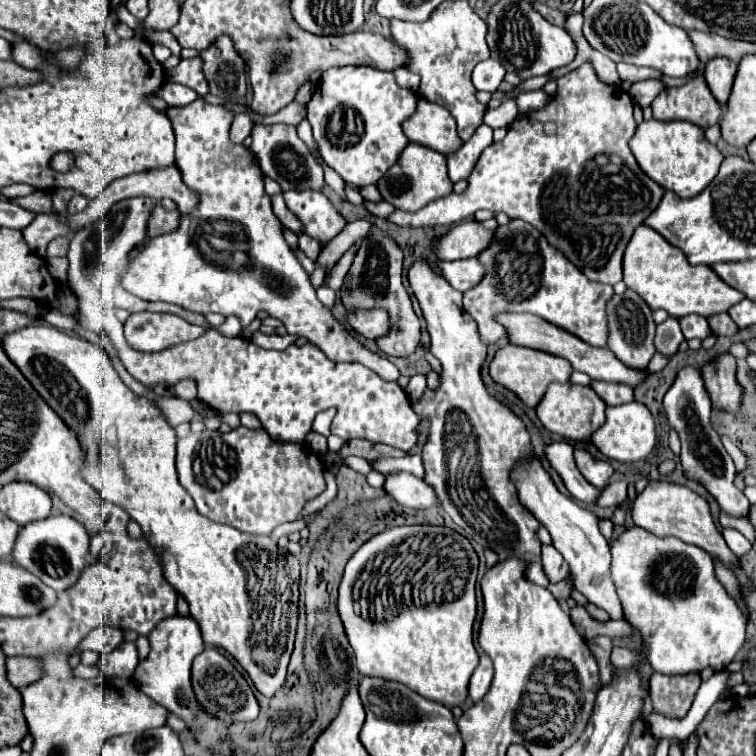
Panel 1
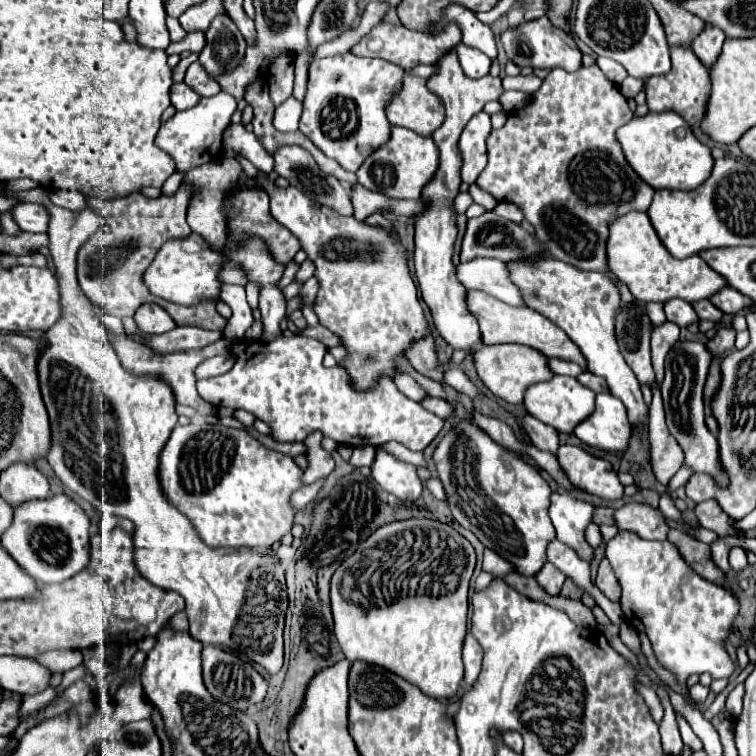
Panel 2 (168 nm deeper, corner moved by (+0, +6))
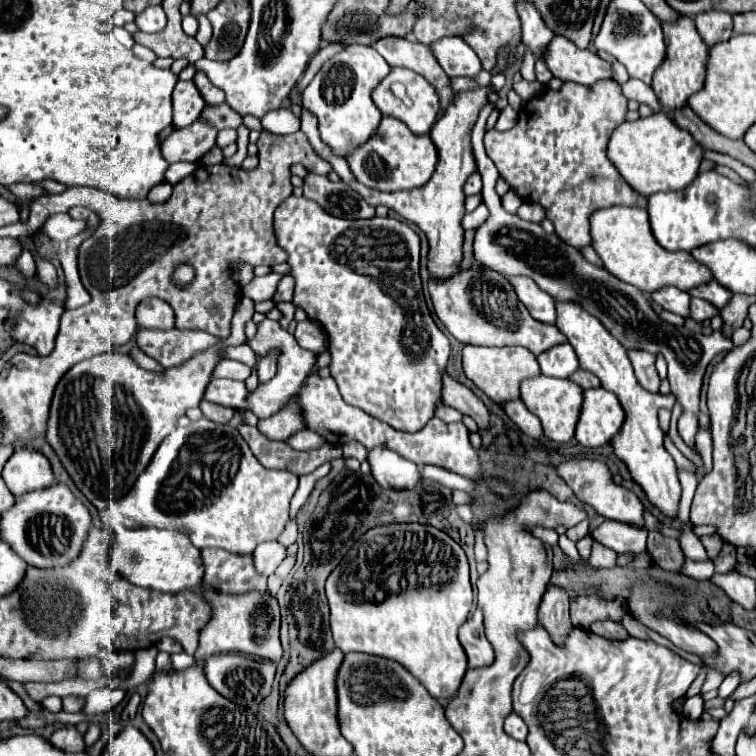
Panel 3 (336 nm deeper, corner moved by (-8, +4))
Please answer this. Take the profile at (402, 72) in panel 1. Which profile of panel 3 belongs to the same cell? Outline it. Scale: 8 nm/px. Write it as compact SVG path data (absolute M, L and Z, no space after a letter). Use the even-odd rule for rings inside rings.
M458 36L452 38L442 38L434 46L436 58L444 72L454 78L454 76L476 76L482 72L482 64L478 54Z

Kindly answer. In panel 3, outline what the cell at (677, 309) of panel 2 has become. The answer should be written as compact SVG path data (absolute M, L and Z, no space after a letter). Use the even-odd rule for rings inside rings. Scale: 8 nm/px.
M662 288L652 294L652 300L658 302L668 312L674 312L682 318L690 318L690 294L684 290Z

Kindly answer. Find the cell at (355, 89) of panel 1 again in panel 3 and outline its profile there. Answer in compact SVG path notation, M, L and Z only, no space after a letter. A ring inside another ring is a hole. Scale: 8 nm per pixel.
M354 44L324 62L314 80L306 86L302 106L318 118L320 138L326 146L332 148L336 156L346 160L350 152L362 146L362 142L368 142L370 136L374 136L374 130L378 130L382 112L374 106L372 92L390 70L390 64L370 46Z

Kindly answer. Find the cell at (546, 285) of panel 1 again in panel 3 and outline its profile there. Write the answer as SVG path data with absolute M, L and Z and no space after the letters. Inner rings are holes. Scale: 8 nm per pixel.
M554 300L554 302L556 302L556 314L558 314L556 326L566 334L568 342L576 350L580 366L584 370L596 374L602 382L602 388L614 392L626 412L622 432L618 436L614 436L614 440L612 440L616 456L626 462L632 478L644 488L648 500L656 508L660 508L664 514L676 516L678 500L680 500L678 470L676 470L672 456L664 448L664 432L658 424L658 410L663 407L672 408L676 403L675 396L672 393L665 396L650 394L648 390L642 390L642 386L638 386L638 380L630 366L626 348L606 330L606 326L602 326L602 322L598 322L598 318L592 318L592 314L582 310L582 306L578 306L576 302L570 302L570 300L568 302Z

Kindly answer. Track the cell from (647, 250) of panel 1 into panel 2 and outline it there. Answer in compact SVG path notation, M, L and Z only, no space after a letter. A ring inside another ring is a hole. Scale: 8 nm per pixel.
M628 212L618 220L612 220L608 224L608 232L608 268L620 278L620 282L628 286L628 290L640 302L666 302L670 298L696 302L710 298L714 292L726 286L726 280L722 280L718 272L710 270L700 256L690 256L684 260L672 258L658 240L646 212Z

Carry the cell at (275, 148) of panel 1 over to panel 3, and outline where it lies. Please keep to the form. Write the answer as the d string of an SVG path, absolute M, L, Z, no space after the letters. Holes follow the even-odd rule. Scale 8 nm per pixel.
M308 170L304 178L304 196L318 202L328 214L338 218L372 218L374 208L346 184L336 184L328 176Z

